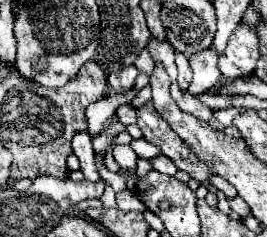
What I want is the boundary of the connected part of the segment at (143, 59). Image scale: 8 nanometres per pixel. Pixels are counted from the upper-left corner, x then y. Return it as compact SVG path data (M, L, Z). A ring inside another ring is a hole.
M143 52L143 54L137 58L135 68L137 68L139 72L145 72L147 76L151 76L151 74L153 74L153 68L155 68L155 62L153 62L153 58L151 58L147 52Z

